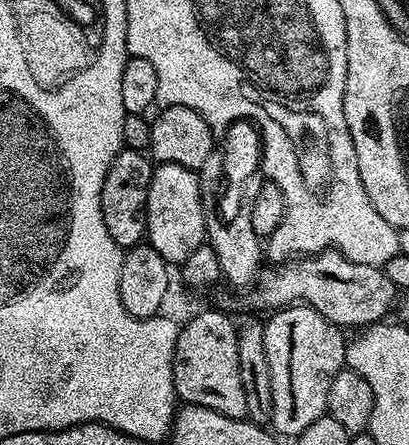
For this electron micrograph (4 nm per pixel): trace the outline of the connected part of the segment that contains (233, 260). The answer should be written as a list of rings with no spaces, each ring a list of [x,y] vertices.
[[[215,151],[212,155],[208,155],[208,159],[204,159],[201,169],[197,170],[202,206],[204,207],[204,219],[206,220],[206,235],[208,243],[215,249],[216,259],[219,260],[221,280],[235,285],[238,289],[244,288],[243,290],[245,290],[257,281],[258,274],[264,265],[263,242],[256,235],[256,231],[252,231],[252,202],[256,199],[256,191],[260,191],[264,177],[261,172],[248,176],[247,182],[243,185],[239,215],[231,222],[224,222],[218,213],[218,192],[223,184],[223,169],[221,155]]]

